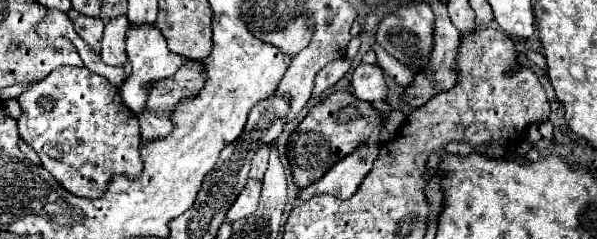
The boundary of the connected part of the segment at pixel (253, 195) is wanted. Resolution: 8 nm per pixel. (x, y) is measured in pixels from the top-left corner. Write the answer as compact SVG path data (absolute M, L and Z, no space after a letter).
M248 179L246 187L242 189L242 193L238 195L238 199L230 207L230 211L226 215L226 221L238 221L242 217L252 215L258 209L260 191L262 191L262 181L258 183L258 179Z

